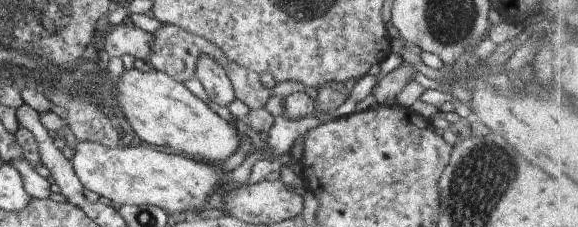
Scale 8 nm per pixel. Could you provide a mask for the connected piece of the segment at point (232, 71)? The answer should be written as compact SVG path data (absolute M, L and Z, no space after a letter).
M220 58L217 63L226 71L229 81L232 83L234 97L244 103L249 110L263 108L265 101L270 97L271 89L267 89L259 82L259 74L238 66L231 60Z

